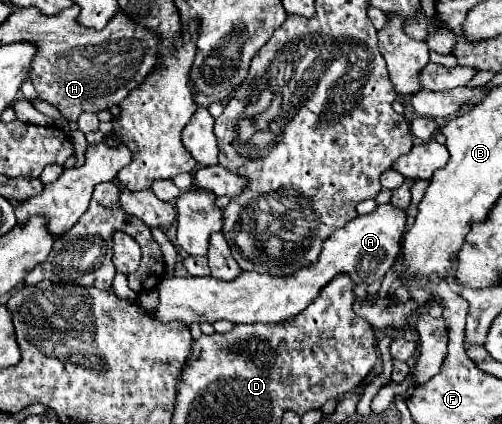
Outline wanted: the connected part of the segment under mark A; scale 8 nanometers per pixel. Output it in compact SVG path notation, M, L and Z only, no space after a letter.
M382 204L372 214L358 216L344 228L336 230L324 242L316 264L310 264L310 268L300 268L300 272L294 272L292 276L280 278L258 272L240 272L240 276L236 276L236 280L232 282L216 280L214 276L164 278L158 286L160 304L154 314L160 322L180 320L184 324L192 322L212 324L216 320L230 320L232 324L282 322L286 318L300 314L318 296L318 292L338 274L350 276L352 284L380 282L388 272L388 268L394 264L404 226L406 226L406 212L394 208L392 204Z

